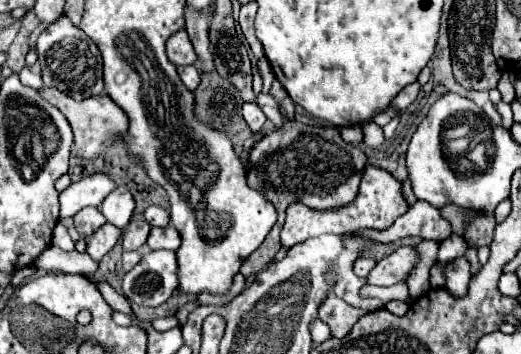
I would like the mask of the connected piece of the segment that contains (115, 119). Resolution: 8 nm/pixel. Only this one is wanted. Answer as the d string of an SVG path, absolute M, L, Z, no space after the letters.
M45 88L41 92L41 96L45 96L53 106L57 106L63 116L69 120L73 134L75 134L75 154L81 158L97 158L101 156L119 136L119 130L127 128L127 120L125 120L125 112L121 112L121 108L117 108L117 104L113 104L113 100L109 100L107 96L97 96L97 98L85 98L81 102L75 102L71 96L55 90L55 88Z

